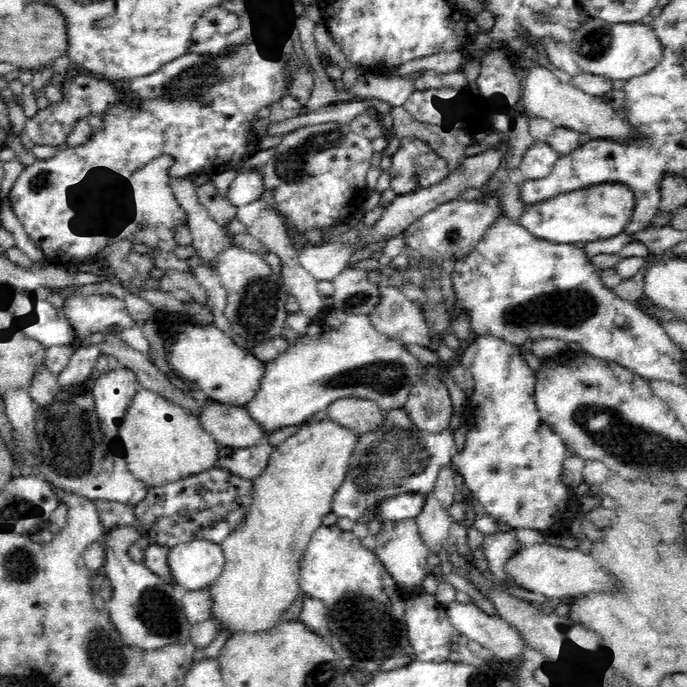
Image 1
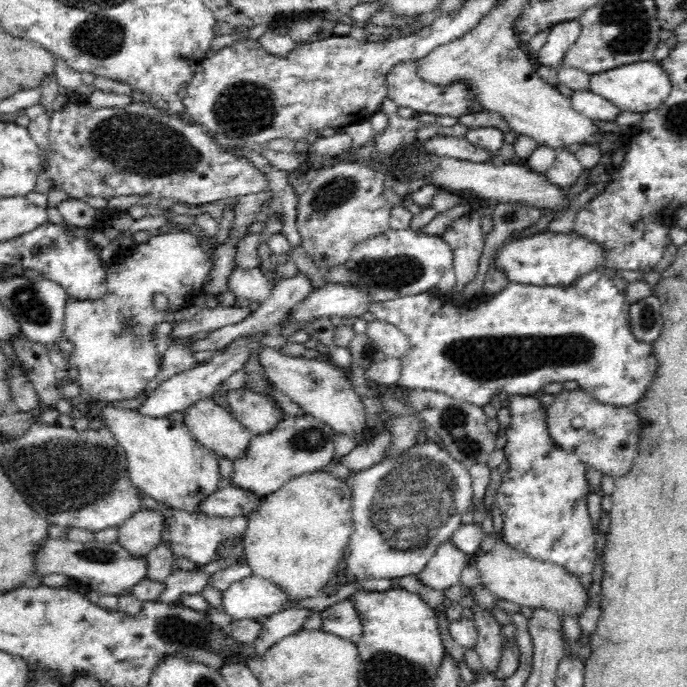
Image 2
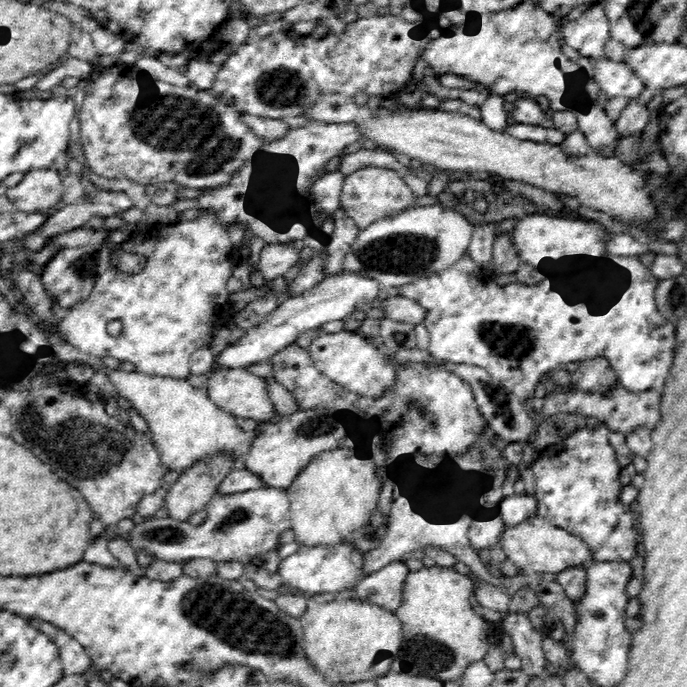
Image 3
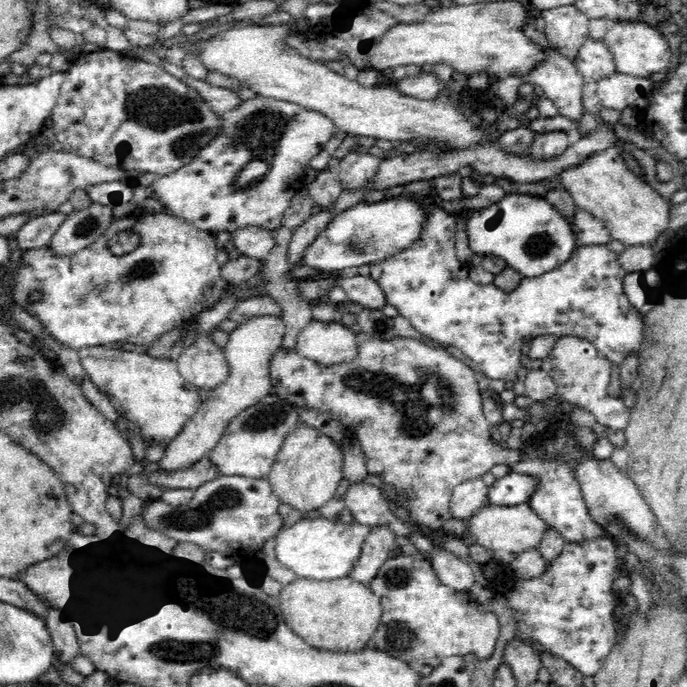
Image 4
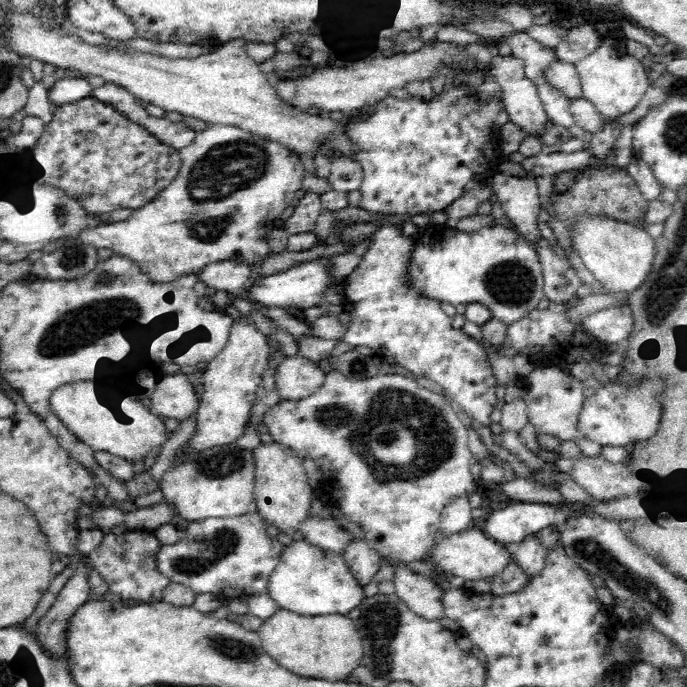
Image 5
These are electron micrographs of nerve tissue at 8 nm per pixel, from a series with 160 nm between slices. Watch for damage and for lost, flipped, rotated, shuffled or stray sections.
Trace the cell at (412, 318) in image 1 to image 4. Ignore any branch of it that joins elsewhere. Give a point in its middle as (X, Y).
(364, 291)

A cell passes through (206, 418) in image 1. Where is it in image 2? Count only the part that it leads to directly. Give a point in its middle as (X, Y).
(213, 426)

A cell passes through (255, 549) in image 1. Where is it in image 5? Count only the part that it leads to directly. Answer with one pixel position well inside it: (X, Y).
(282, 494)

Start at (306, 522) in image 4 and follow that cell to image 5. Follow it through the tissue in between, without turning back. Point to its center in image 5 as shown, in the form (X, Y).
(309, 581)

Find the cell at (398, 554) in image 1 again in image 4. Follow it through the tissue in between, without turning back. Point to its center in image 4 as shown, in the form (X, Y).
(471, 494)

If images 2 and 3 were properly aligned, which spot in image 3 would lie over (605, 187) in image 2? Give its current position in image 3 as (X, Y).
(643, 165)

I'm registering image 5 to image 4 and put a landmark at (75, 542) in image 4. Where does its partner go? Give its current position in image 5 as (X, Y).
(58, 582)

